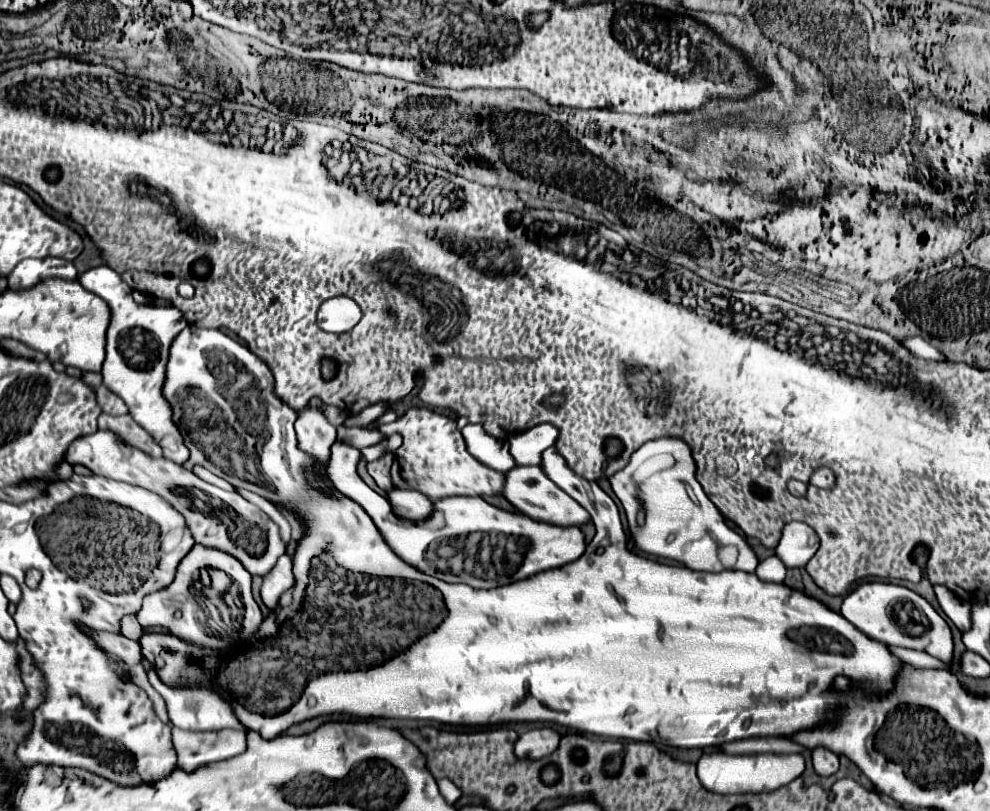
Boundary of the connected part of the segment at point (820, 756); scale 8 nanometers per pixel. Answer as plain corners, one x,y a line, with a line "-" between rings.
827,747
813,749
813,767
819,775
833,775
839,769
839,757

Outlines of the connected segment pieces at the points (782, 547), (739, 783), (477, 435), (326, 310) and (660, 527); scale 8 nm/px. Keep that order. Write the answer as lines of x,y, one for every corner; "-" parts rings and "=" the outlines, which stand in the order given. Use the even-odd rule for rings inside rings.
791,521
783,527
783,537
775,553
785,563
785,567
805,567
817,549
819,549
817,533
801,521
=
703,753
696,772
699,781
707,791
720,795
745,793
759,793
759,791
773,791
779,789
793,779
797,779
805,769
805,761
801,755
779,755
779,753
765,753
765,755
725,755
725,753
=
469,423
463,427
463,437
467,443
467,451
485,465
501,465
501,469
513,469
515,459
509,453
509,445
505,439
491,437
481,425
=
333,297
327,299
317,315
317,323
327,333
349,333
361,321
361,309
353,299
=
659,437
641,445
633,455
627,467
627,481
609,481
617,485
617,497
627,507
627,519
631,523
631,533
635,545
651,555
673,559
683,563
693,571
723,571
723,565
717,557
717,549
723,545
735,545
739,549
737,569
753,573
757,567
757,555
747,545
747,541
727,527
723,515
703,493
701,485
695,479
695,461
691,449
685,441
677,437
-
685,483
691,485
693,495
687,493
-
639,509
645,511
645,525
637,527
635,517

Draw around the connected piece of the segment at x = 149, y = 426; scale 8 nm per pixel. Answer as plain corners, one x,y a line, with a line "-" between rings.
107,265
85,271
79,277
79,283
87,291
105,299
113,315
107,329
107,359
101,371
103,385
127,403
131,417
161,445
165,459
185,463
189,459
189,449
183,445
183,437
171,421
171,407
161,395
171,341
187,325
183,313
173,305
135,303
135,299
131,297
131,287

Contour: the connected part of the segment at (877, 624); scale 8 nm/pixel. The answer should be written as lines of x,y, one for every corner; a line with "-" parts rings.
861,583
843,599
841,615
879,643
925,651
945,663
953,660
954,644
949,625
921,595
907,587
893,583

